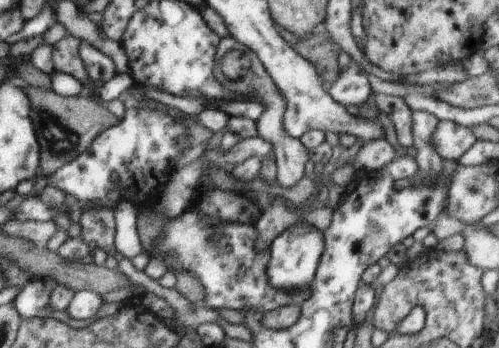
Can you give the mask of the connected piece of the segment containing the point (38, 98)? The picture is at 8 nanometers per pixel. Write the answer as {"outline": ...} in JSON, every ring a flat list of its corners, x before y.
{"outline":[[25,84,24,89,32,102,32,119,43,147,42,167,45,174,54,176,70,162,79,158,82,152,89,150,91,143,105,129,118,123,119,119,107,109,107,106,91,97,66,97,54,89,45,90,29,84]]}

